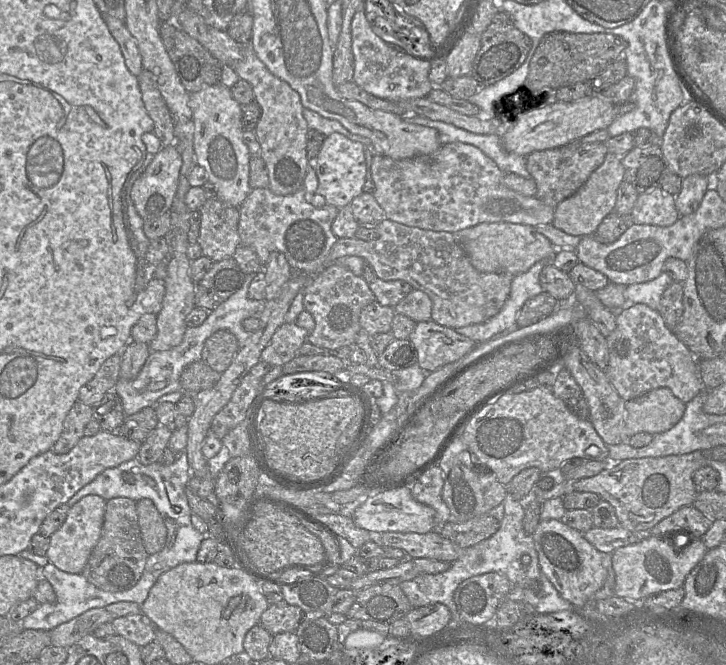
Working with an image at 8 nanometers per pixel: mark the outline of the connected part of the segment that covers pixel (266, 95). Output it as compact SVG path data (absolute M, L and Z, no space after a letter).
M250 43L243 45L243 58L233 66L240 79L251 84L261 116L254 133L261 148L261 158L267 168L269 188L276 195L295 193L303 186L308 170L306 136L309 130L303 117L300 95L291 86L273 75L257 57Z

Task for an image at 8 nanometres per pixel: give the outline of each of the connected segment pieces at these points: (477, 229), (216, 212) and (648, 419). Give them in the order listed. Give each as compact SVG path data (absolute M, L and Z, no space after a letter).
M484 222L453 232L453 235L471 264L484 273L506 273L516 276L528 271L538 261L548 259L551 262L557 250L535 227L510 222Z
M208 198L199 209L200 233L197 242L203 254L214 262L233 257L240 245L239 209L218 198Z
M662 387L626 401L625 410L622 443L640 432L655 435L668 431L682 418L685 403L670 389Z

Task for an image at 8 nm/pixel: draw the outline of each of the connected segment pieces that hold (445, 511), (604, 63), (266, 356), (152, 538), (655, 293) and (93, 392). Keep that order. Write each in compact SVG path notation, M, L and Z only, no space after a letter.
M434 465L423 472L410 486L413 498L419 503L432 507L437 515L437 528L451 521L451 513L442 499L444 485L443 471Z
M552 31L546 33L531 59L524 93L542 88L557 89L576 82L586 82L602 72L623 55L626 41L620 36L606 33L570 33Z
M283 323L262 351L261 361L272 366L280 366L291 361L299 355L299 349L307 341L308 333L296 323Z
M141 499L136 503L138 523L144 547L148 555L163 549L167 539L164 520L150 499Z
M662 272L651 281L626 286L624 298L627 308L634 304L646 304L659 312L662 295L672 282L672 278L667 273Z
M116 354L106 359L95 376L80 388L78 398L82 403L91 407L108 391L114 389L120 377L120 355Z

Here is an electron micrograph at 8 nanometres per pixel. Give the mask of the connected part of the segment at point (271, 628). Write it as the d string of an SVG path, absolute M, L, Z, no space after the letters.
M286 601L271 604L261 615L260 622L272 635L283 632L295 632L299 624L304 620L304 612L295 605Z

